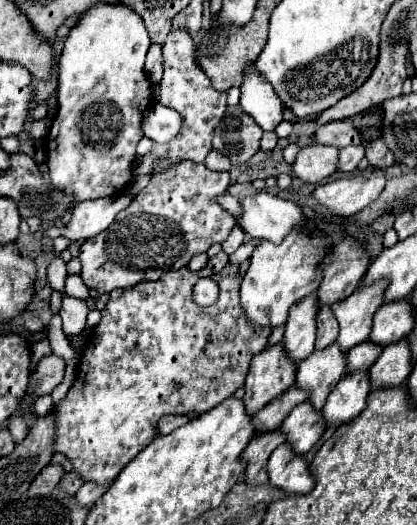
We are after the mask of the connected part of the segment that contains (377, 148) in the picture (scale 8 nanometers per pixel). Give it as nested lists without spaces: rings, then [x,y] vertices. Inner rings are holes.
[[[383,139],[367,143],[365,145],[365,157],[369,159],[369,165],[377,167],[377,169],[387,169],[395,163],[395,159],[393,159],[391,151],[387,149],[387,145],[383,143]]]

